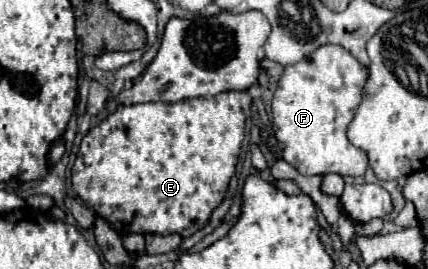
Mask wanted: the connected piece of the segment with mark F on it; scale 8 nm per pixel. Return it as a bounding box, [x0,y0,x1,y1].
[272,44,368,176]

